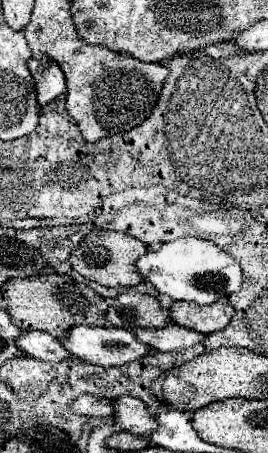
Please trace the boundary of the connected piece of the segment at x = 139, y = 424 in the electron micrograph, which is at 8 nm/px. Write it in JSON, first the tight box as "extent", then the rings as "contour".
{"extent":[113,397,155,435],"contour":[[[121,397],[113,403],[115,407],[115,423],[121,425],[125,431],[135,435],[149,435],[155,431],[155,415],[147,409],[147,405],[141,399],[135,397]]]}

